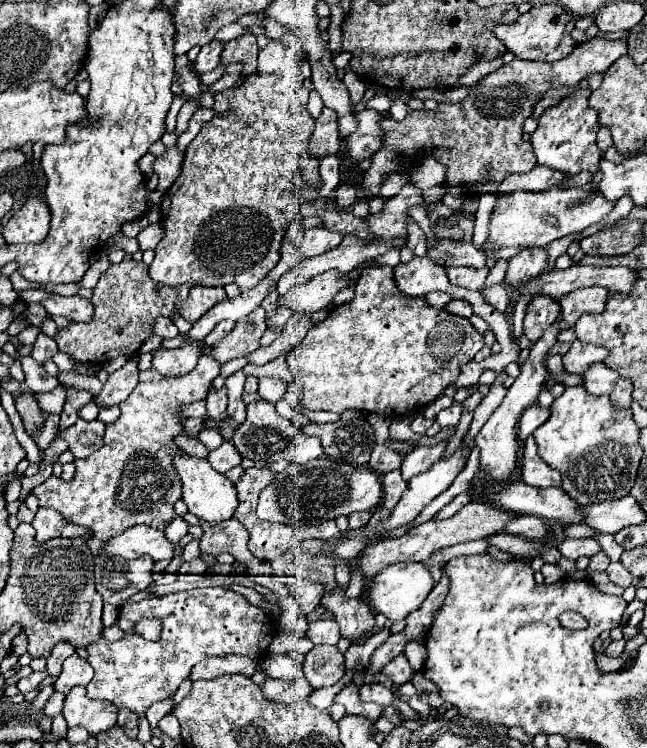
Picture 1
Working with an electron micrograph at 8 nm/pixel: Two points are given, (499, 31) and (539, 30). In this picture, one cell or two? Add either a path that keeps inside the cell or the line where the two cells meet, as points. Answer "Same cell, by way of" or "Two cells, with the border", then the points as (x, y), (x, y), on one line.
Same cell, by way of (526, 36)

